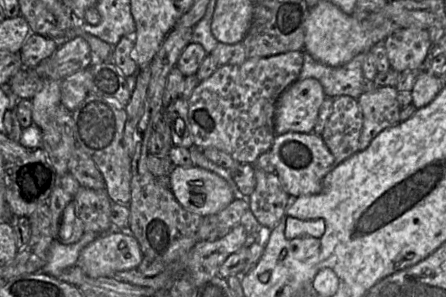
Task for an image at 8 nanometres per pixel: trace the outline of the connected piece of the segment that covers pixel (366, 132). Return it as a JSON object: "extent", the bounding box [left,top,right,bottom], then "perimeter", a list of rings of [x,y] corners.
{"extent":[357,86,400,150],"perimeter":[[[383,86],[366,91],[357,99],[363,114],[359,150],[366,149],[381,131],[400,122],[397,94],[395,87]]]}

